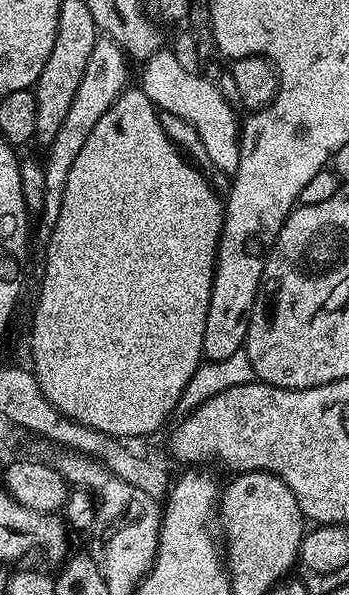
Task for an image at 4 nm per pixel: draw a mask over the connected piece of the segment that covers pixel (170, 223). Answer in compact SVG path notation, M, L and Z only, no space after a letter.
M142 90L139 94L131 97L118 97L114 100L112 107L104 113L102 120L98 120L98 124L94 124L94 132L90 132L90 136L86 136L86 144L82 144L82 152L78 152L78 157L74 160L73 166L70 167L70 176L66 179L66 192L62 196L62 212L58 212L58 224L54 224L50 244L43 255L43 258L45 257L44 279L40 282L40 295L36 298L36 311L32 314L32 363L30 363L30 369L35 374L46 400L50 400L50 404L54 408L58 408L58 412L62 412L70 420L74 420L78 424L86 424L86 428L106 432L110 436L121 440L140 438L143 434L154 433L171 414L174 414L178 400L182 396L182 388L186 388L186 384L190 384L190 376L194 376L194 372L200 367L204 352L202 348L202 332L206 332L206 316L210 308L210 292L212 291L212 281L216 271L216 250L220 246L220 233L224 227L225 203L222 201L221 195L219 198L216 195L215 188L172 147L172 142L168 139L168 134L164 131L163 124L160 123L161 115L157 112L157 108L153 106L150 99L144 96Z

